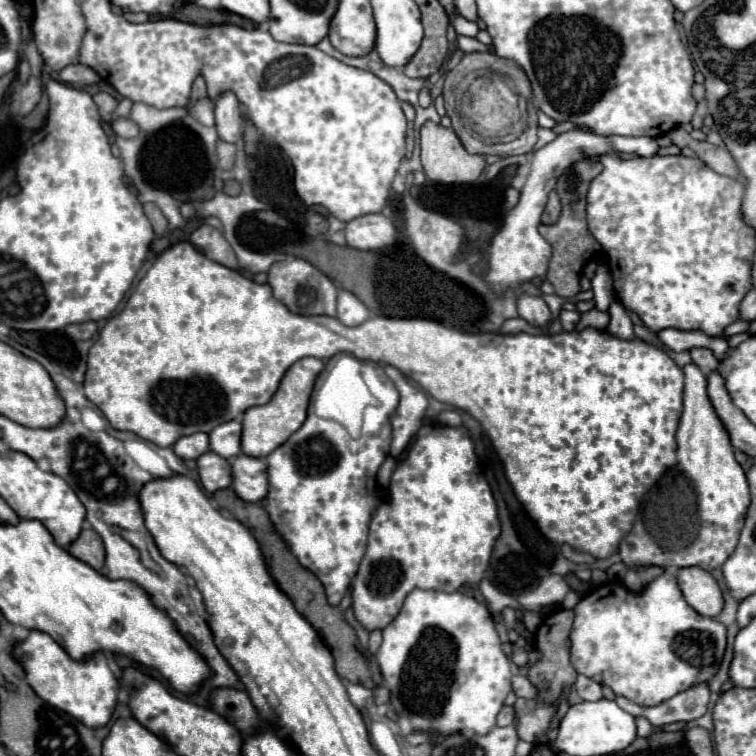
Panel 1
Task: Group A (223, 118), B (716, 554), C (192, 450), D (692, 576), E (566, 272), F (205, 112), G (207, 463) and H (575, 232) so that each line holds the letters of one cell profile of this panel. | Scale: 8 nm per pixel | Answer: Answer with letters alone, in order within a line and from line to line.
A
B
C
D
E H
F
G

